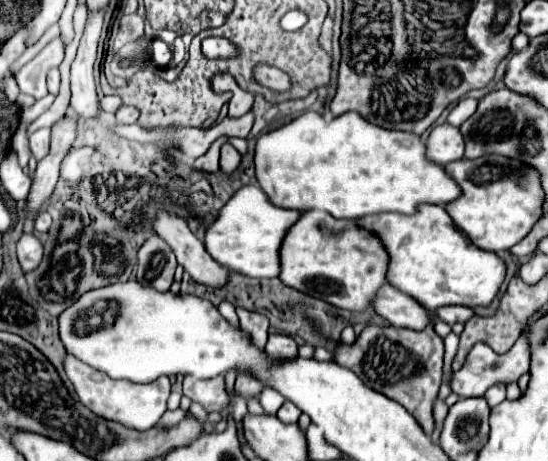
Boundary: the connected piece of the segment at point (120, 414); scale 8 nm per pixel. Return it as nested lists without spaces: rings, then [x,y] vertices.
[[[69,353],[63,359],[63,367],[65,367],[69,381],[75,387],[79,401],[103,419],[111,419],[125,427],[145,431],[145,429],[155,427],[159,423],[161,415],[167,411],[167,397],[171,391],[171,383],[167,377],[161,377],[155,383],[147,383],[147,385],[139,385],[139,383],[131,383],[131,381],[117,381],[89,365],[81,363],[77,357],[73,357]]]

